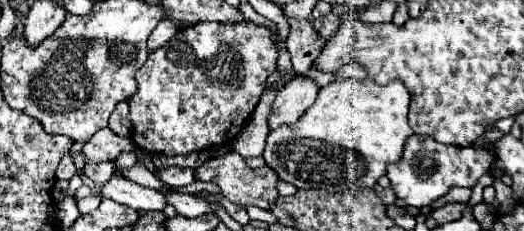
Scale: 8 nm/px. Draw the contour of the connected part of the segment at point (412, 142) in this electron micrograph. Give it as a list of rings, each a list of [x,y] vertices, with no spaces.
[[[490,125],[484,133],[484,145],[482,147],[468,147],[460,149],[454,145],[440,145],[438,141],[432,141],[432,137],[420,137],[410,135],[402,159],[388,165],[388,179],[392,183],[392,189],[400,201],[404,201],[410,207],[424,207],[434,205],[440,197],[444,197],[452,187],[474,187],[478,179],[490,171],[492,163],[496,161],[494,143],[504,133],[498,131],[494,125]]]

